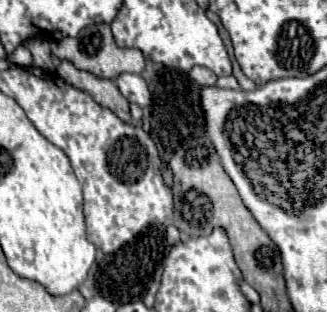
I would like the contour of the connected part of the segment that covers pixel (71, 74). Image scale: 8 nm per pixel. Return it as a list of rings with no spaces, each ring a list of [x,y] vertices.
[[[64,60],[56,68],[56,72],[66,84],[72,84],[72,86],[88,92],[98,104],[102,104],[102,106],[110,108],[112,112],[116,112],[124,122],[132,122],[130,120],[130,110],[128,110],[128,100],[120,94],[120,90],[116,88],[116,84],[112,80],[94,76],[92,72],[86,72],[86,70],[78,70],[68,60]]]

